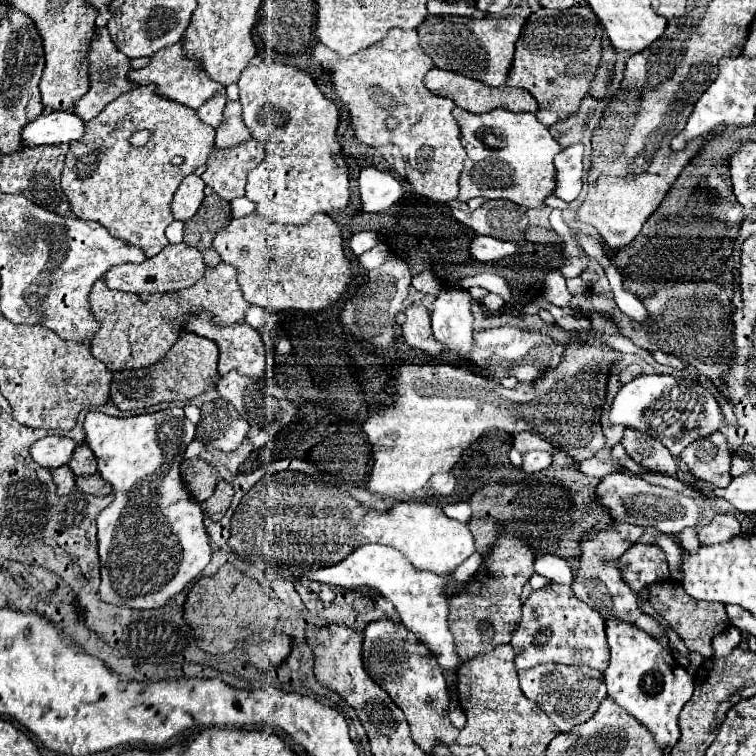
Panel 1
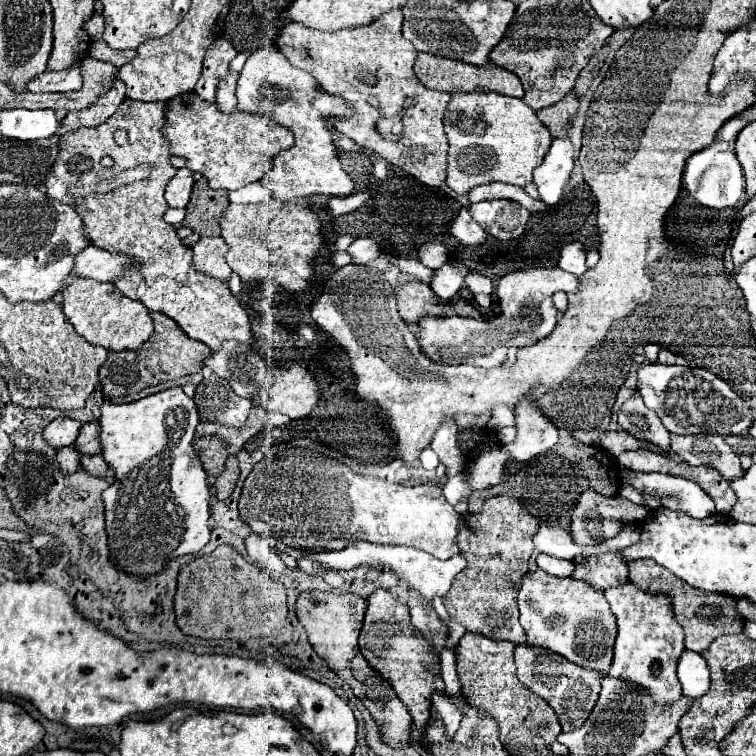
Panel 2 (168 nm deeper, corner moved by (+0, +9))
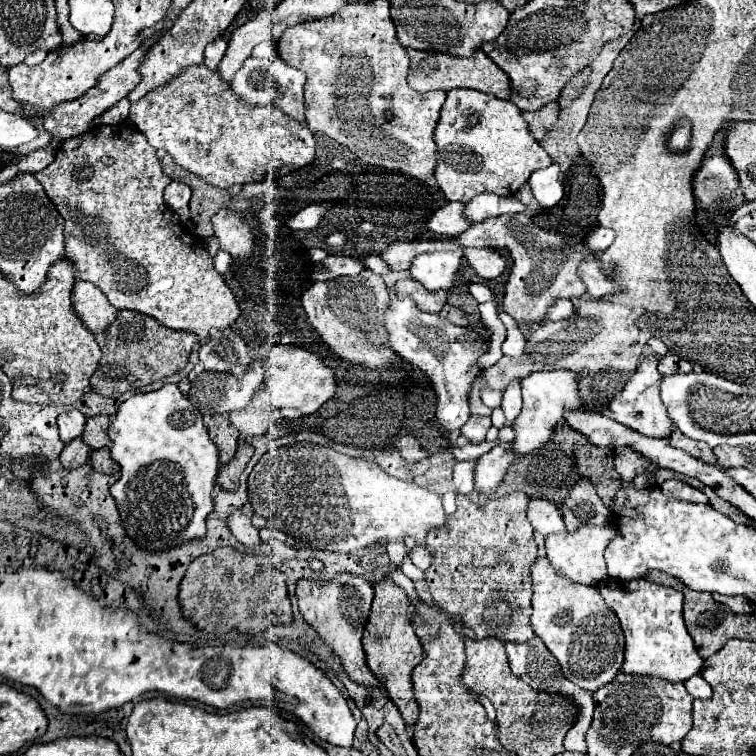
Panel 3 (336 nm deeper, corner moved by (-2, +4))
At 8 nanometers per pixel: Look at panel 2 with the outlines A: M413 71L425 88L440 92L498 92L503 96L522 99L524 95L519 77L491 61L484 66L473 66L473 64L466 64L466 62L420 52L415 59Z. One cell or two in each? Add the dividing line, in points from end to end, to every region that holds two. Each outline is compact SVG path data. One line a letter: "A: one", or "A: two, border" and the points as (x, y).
A: one

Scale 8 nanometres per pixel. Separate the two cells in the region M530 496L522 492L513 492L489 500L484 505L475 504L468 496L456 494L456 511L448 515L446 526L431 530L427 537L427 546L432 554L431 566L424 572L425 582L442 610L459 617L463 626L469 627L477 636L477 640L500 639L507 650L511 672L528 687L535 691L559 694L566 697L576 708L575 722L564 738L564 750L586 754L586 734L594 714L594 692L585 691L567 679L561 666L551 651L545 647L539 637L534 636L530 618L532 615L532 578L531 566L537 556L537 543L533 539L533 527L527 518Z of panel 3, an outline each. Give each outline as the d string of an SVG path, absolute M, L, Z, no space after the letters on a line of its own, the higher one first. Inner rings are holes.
M513 492L489 500L484 505L475 504L468 496L456 494L456 511L448 515L446 526L431 530L427 546L432 554L431 566L424 572L425 582L442 610L459 617L463 626L469 627L477 640L495 638L506 643L527 643L534 636L530 618L532 615L531 566L537 556L537 543L533 539L533 527L527 518L530 496Z
M533 636L527 643L506 643L505 648L513 675L522 679L524 683L527 683L528 687L531 687L531 689L535 691L559 694L566 697L566 699L575 705L576 718L569 732L565 735L564 750L586 754L586 734L589 727L591 727L594 714L594 692L585 691L581 687L578 687L577 684L567 679L556 657L545 647L543 641L541 641L539 637Z

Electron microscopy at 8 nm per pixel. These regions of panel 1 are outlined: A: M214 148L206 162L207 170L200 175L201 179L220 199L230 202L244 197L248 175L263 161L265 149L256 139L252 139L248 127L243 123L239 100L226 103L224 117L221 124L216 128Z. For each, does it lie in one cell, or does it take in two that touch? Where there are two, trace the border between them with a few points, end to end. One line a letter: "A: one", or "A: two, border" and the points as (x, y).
A: two, border (251, 138), (228, 149), (215, 149)

